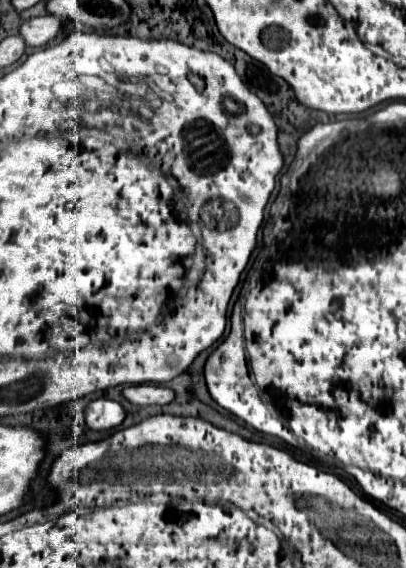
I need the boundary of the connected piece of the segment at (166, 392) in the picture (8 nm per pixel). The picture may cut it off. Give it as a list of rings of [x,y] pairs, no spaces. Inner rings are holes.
[[[143,383],[143,385],[127,385],[127,387],[123,387],[123,395],[133,405],[165,405],[165,403],[173,401],[175,393],[169,387]]]

